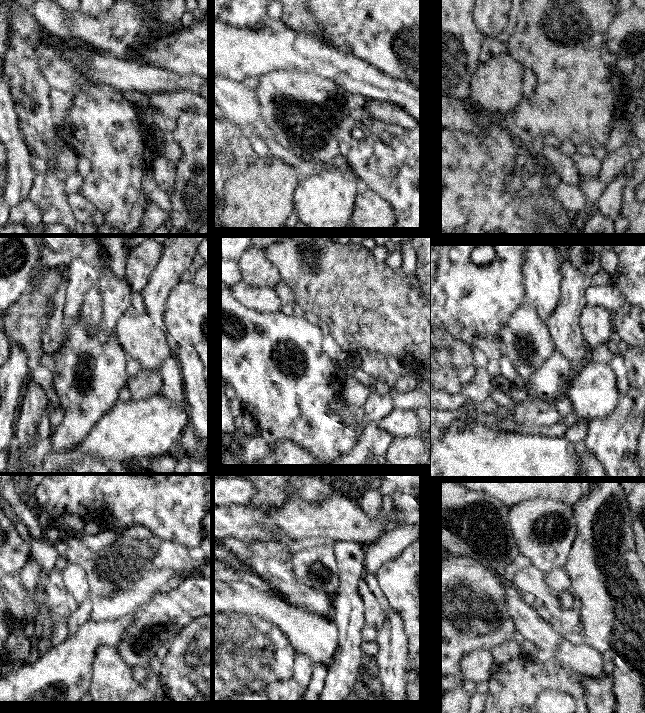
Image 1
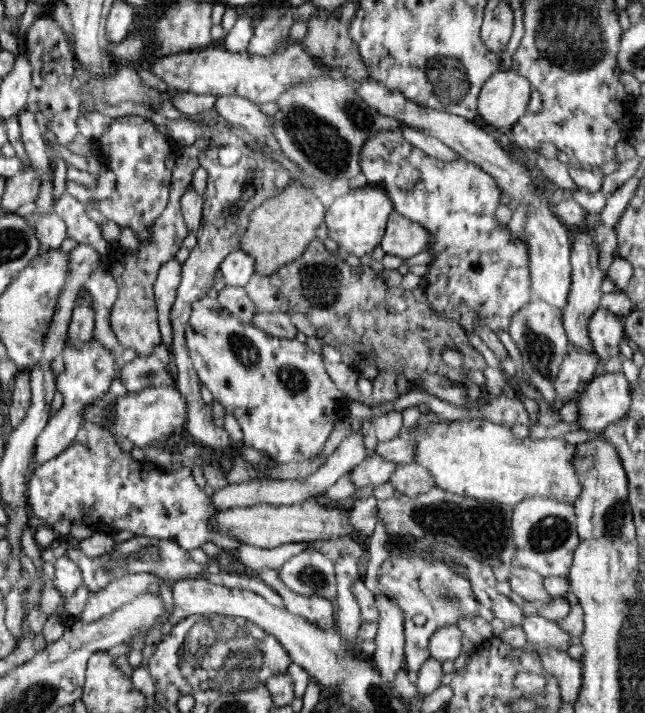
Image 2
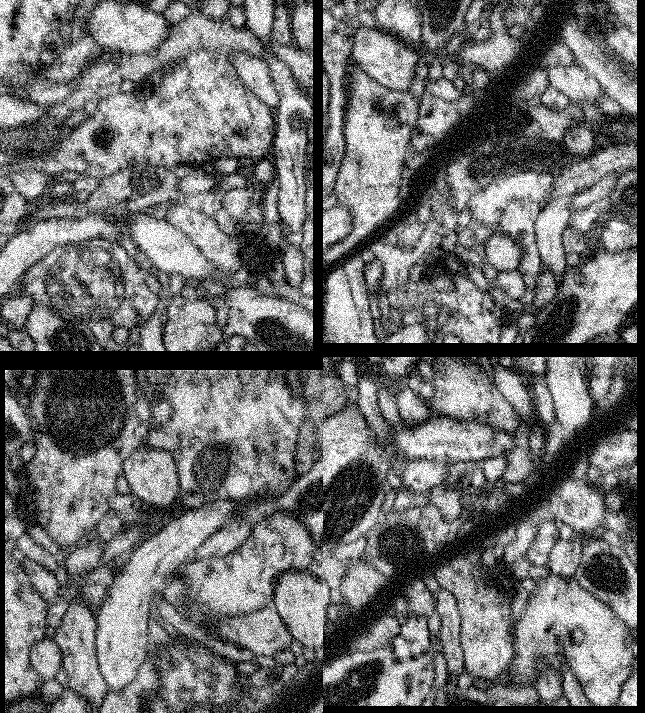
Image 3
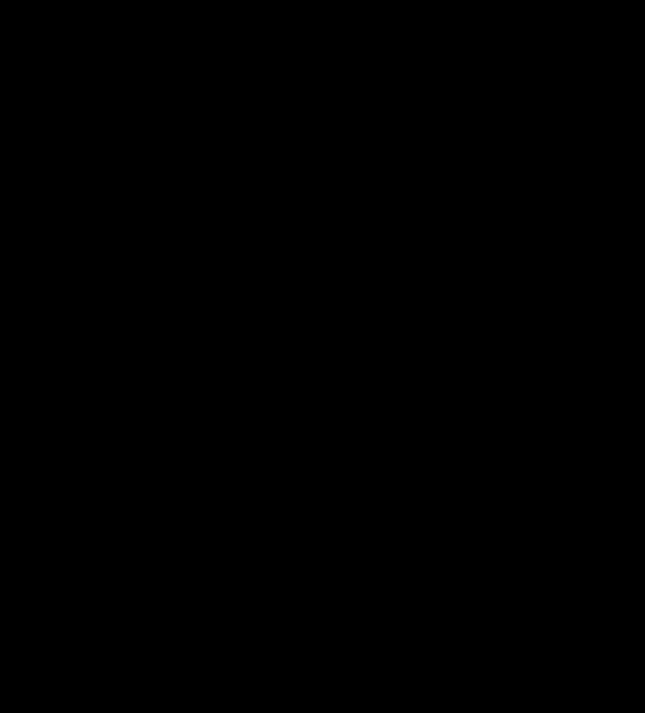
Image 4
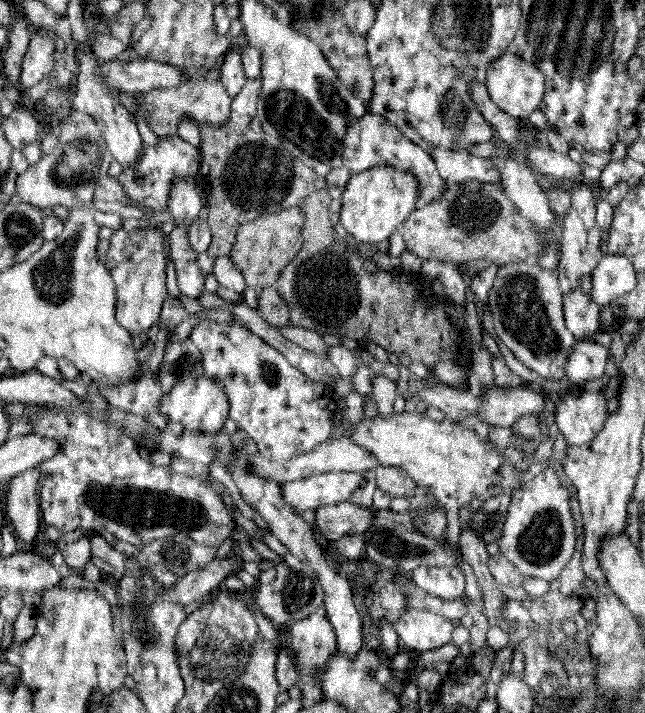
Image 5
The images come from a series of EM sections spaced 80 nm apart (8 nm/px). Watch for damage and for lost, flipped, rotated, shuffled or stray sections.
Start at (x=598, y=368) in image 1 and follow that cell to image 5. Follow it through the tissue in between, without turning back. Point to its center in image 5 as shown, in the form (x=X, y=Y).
(x=580, y=418)

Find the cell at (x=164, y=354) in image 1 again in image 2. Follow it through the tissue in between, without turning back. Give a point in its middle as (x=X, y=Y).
(x=134, y=322)

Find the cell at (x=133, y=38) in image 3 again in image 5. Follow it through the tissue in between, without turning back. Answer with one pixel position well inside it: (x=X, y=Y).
(x=200, y=404)

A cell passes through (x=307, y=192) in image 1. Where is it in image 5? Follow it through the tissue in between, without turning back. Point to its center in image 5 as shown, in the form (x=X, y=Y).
(x=375, y=205)

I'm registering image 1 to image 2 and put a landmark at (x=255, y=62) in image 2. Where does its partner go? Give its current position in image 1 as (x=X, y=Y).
(x=229, y=39)

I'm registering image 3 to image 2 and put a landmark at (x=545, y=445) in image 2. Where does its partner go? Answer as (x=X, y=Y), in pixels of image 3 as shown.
(x=438, y=101)

